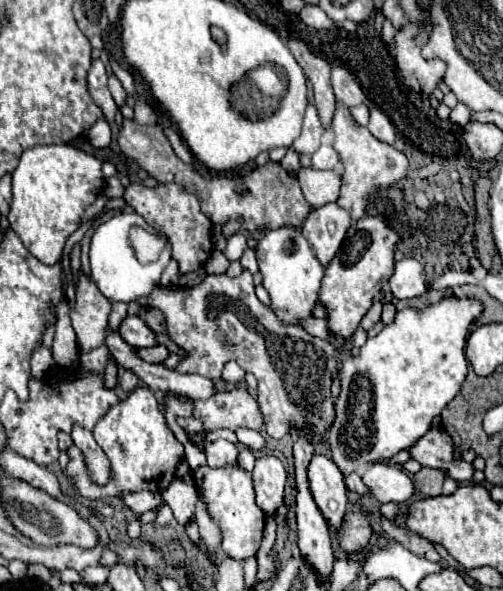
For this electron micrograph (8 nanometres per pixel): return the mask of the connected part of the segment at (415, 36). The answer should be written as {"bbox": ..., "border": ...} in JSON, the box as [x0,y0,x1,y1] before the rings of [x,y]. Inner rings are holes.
{"bbox":[395,23,445,101],"border":[[[407,23],[395,35],[395,59],[397,59],[399,71],[403,73],[405,83],[411,89],[415,89],[423,95],[433,93],[441,101],[443,93],[439,91],[437,83],[443,77],[445,63],[439,59],[433,59],[433,61],[423,59],[419,43],[427,41],[425,35],[427,35],[427,31],[423,31],[421,27]]]}

